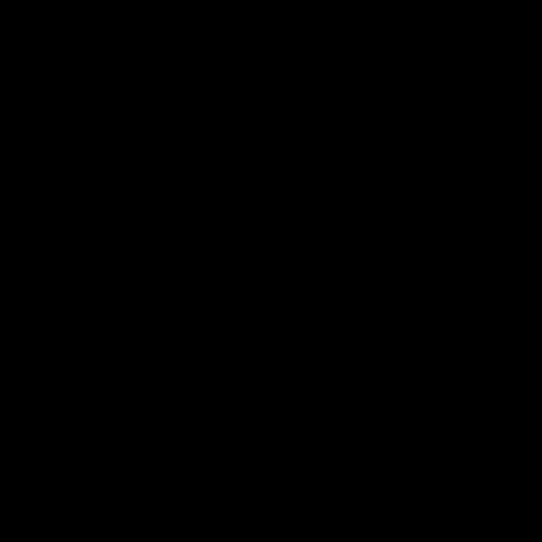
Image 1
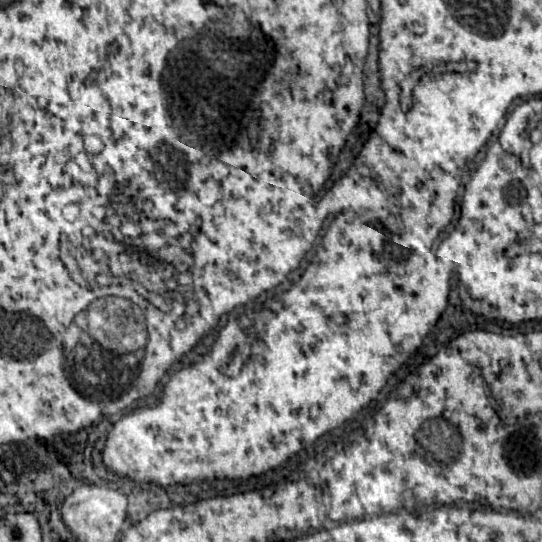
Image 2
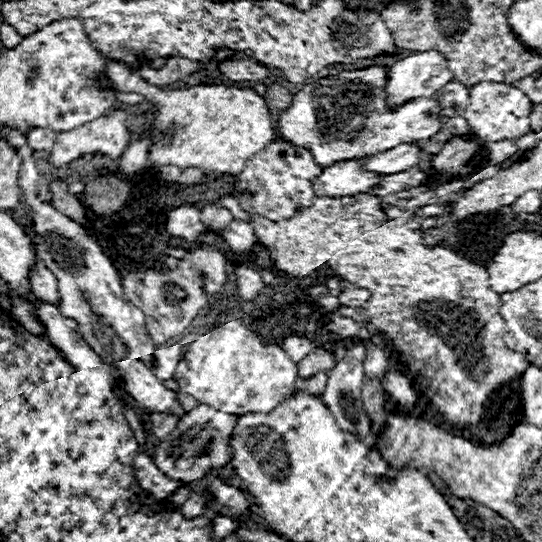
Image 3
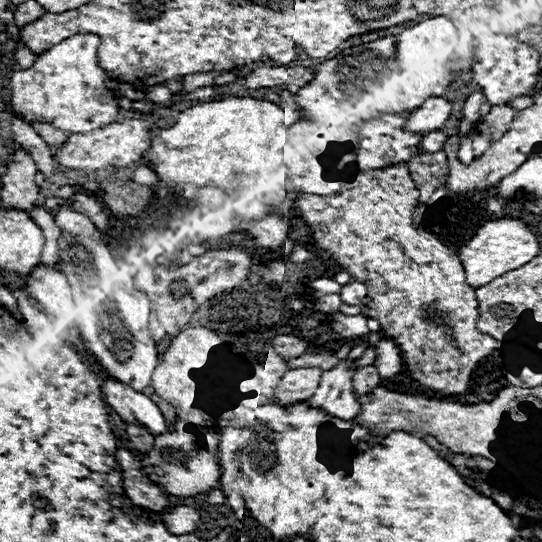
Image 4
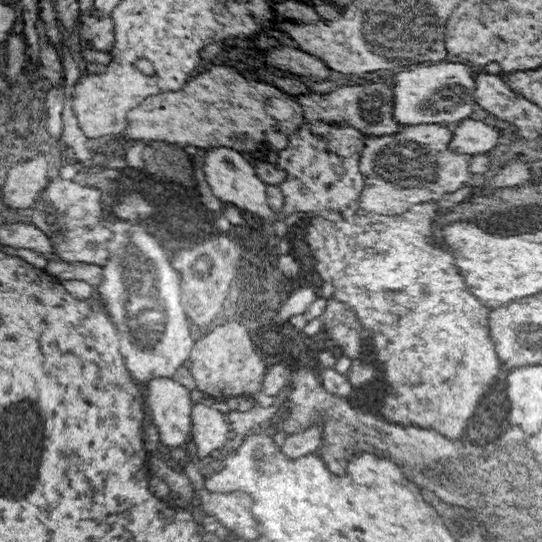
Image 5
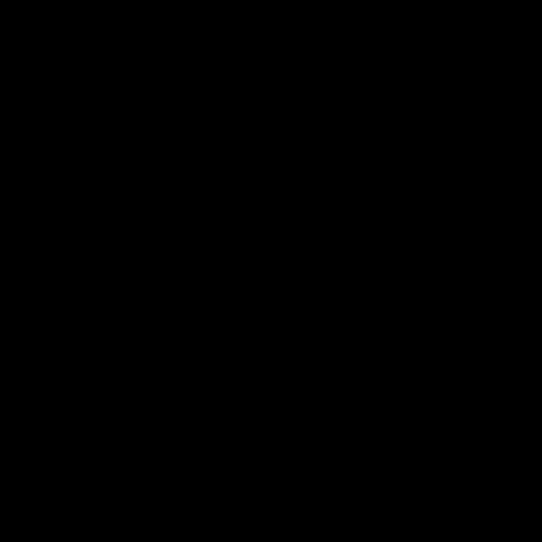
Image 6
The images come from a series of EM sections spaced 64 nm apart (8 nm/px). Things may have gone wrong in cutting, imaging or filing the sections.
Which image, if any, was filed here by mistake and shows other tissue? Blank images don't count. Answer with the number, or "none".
2

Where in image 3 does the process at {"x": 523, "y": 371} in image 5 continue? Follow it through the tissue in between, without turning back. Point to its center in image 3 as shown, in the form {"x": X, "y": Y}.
{"x": 541, "y": 398}

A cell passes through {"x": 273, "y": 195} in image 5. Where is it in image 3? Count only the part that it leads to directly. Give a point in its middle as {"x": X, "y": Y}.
{"x": 239, "y": 236}

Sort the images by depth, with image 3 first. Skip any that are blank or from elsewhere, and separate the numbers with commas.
3, 4, 5

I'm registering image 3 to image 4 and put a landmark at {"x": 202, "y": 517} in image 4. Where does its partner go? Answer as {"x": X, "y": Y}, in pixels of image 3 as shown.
{"x": 216, "y": 497}

